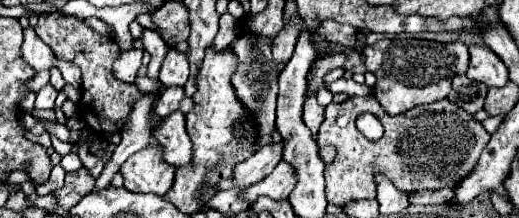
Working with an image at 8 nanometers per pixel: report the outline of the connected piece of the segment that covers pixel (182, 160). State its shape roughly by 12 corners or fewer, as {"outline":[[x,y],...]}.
{"outline":[[173,112],[153,136],[165,150],[165,162],[189,166],[191,140],[185,114]]}

